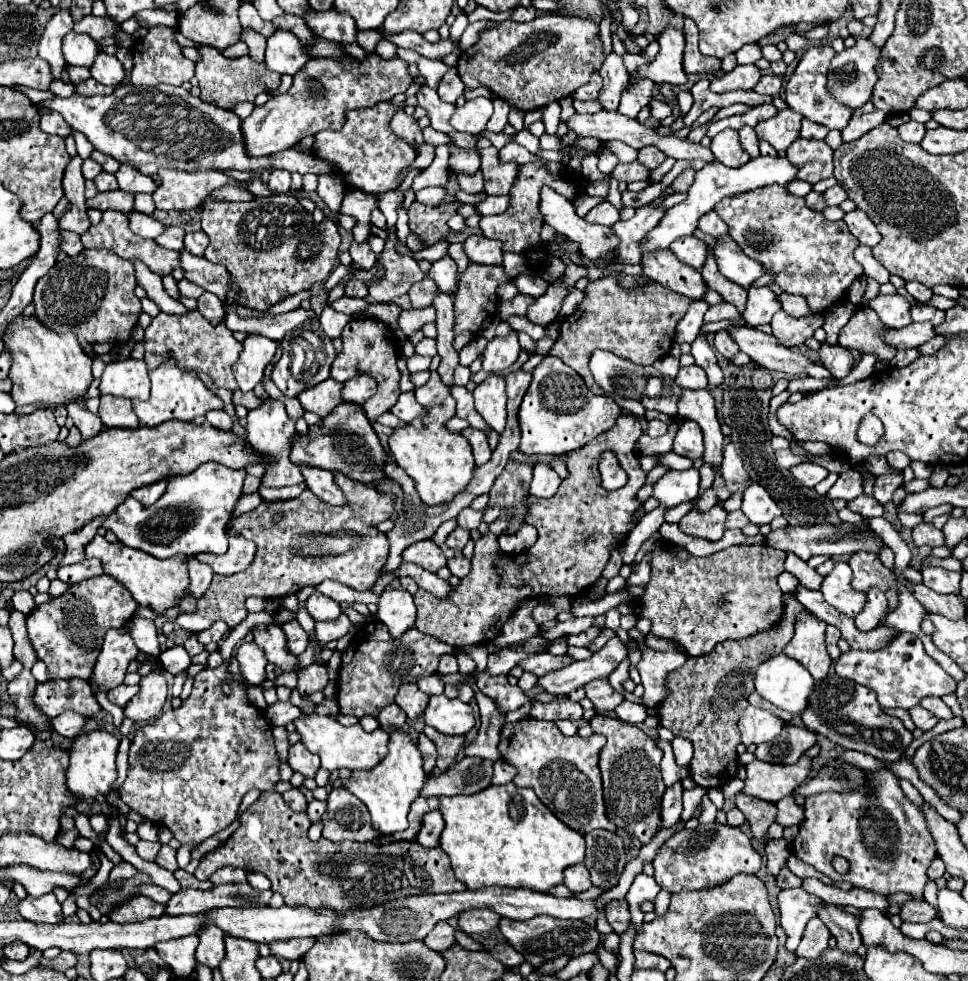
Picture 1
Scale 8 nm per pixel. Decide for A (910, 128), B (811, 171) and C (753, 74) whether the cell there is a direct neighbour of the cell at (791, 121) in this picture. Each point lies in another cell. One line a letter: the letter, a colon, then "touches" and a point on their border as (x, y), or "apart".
A: apart
B: touches (792, 143)
C: apart

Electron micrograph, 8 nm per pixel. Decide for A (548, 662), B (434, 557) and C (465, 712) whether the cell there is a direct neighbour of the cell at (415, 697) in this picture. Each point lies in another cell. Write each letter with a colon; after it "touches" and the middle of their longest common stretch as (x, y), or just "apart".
A: apart
B: apart
C: touches (425, 707)

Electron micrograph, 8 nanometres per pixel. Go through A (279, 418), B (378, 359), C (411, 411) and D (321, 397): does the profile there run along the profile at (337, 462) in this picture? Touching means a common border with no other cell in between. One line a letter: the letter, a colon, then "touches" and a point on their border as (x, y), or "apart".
A: touches (290, 452)
B: touches (366, 414)
C: apart
D: touches (332, 412)

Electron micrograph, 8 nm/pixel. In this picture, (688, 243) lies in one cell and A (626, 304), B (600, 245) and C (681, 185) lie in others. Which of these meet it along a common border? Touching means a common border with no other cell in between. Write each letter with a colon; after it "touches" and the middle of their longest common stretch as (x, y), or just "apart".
A: apart
B: apart
C: apart

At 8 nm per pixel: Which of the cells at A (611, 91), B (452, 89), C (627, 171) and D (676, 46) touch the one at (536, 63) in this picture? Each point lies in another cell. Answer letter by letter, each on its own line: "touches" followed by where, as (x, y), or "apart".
A: touches (602, 63)
B: touches (460, 78)
C: apart
D: apart

